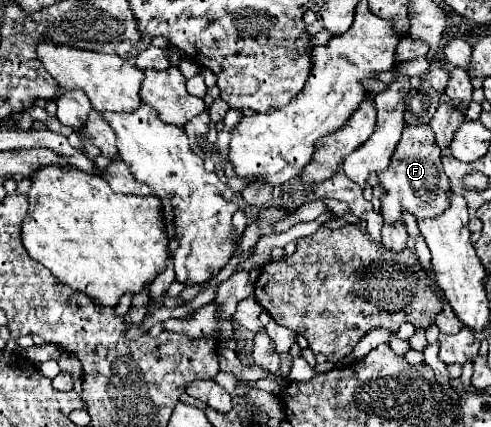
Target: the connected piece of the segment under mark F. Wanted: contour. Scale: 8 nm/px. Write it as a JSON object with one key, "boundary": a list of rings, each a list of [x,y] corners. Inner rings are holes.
{"boundary":[[[428,124],[422,126],[406,126],[402,132],[402,138],[394,150],[392,162],[386,172],[378,176],[380,186],[384,188],[382,194],[382,218],[386,224],[404,222],[404,212],[410,212],[416,216],[416,220],[422,218],[434,218],[440,216],[446,206],[450,206],[450,182],[446,178],[446,172],[442,168],[440,160],[440,148],[434,142],[434,134]]]}

